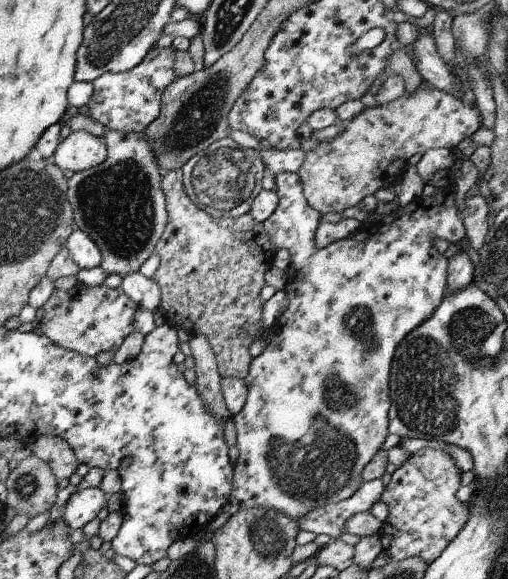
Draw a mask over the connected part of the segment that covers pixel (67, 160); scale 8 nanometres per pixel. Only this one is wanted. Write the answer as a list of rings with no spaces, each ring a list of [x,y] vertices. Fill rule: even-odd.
[[[72,131],[60,141],[51,161],[63,171],[85,171],[107,160],[106,141],[88,131]]]

